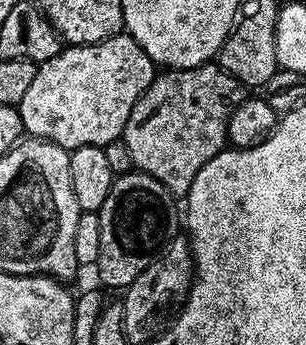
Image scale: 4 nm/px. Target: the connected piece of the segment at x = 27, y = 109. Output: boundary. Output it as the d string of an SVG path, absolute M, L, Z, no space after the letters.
M129 34L112 36L97 44L73 44L65 47L54 58L37 67L34 82L26 89L26 94L18 105L25 133L29 137L48 140L69 150L82 146L103 148L105 144L123 137L130 110L157 75L157 65Z

